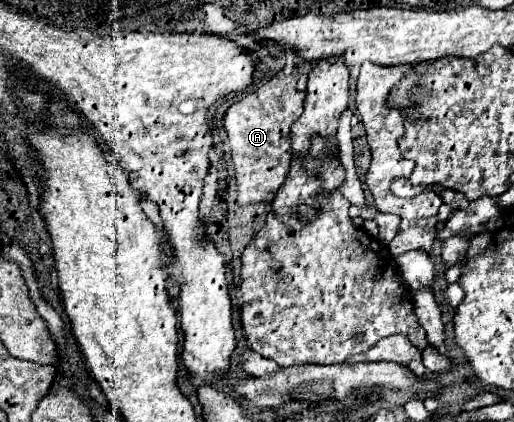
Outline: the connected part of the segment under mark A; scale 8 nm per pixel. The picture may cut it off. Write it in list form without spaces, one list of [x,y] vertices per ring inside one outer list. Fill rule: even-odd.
[[[292,67],[290,73],[286,69],[278,71],[266,83],[258,85],[252,93],[240,97],[234,105],[230,105],[228,111],[222,117],[222,129],[228,135],[232,163],[234,163],[234,171],[236,171],[236,191],[238,191],[236,203],[238,205],[272,203],[272,199],[276,197],[276,191],[282,187],[282,183],[286,181],[286,177],[290,173],[292,161],[298,159],[298,155],[292,149],[292,131],[290,131],[290,127],[302,113],[306,93],[296,89],[296,79],[298,79],[298,67]]]

